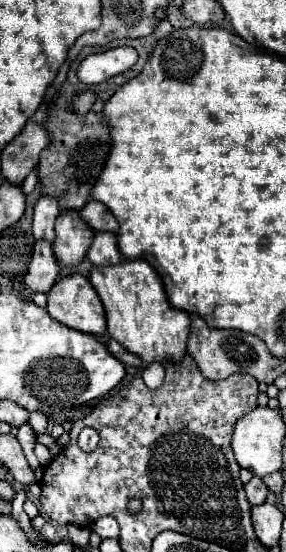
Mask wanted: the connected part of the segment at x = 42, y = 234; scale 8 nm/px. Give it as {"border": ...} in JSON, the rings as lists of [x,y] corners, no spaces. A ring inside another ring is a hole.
{"border":[[[41,197],[35,203],[35,217],[33,217],[33,237],[35,239],[45,239],[49,243],[53,243],[55,239],[55,219],[59,217],[61,209],[59,205],[55,205],[55,199],[51,197]]]}

